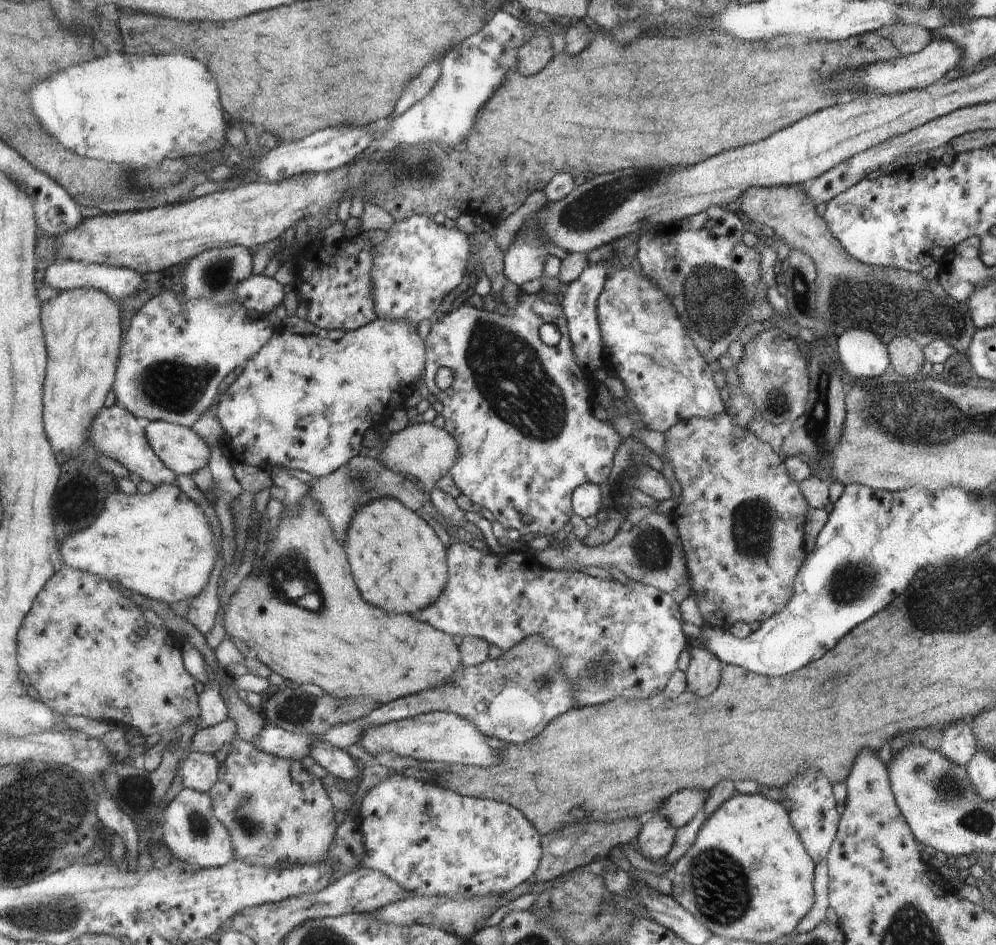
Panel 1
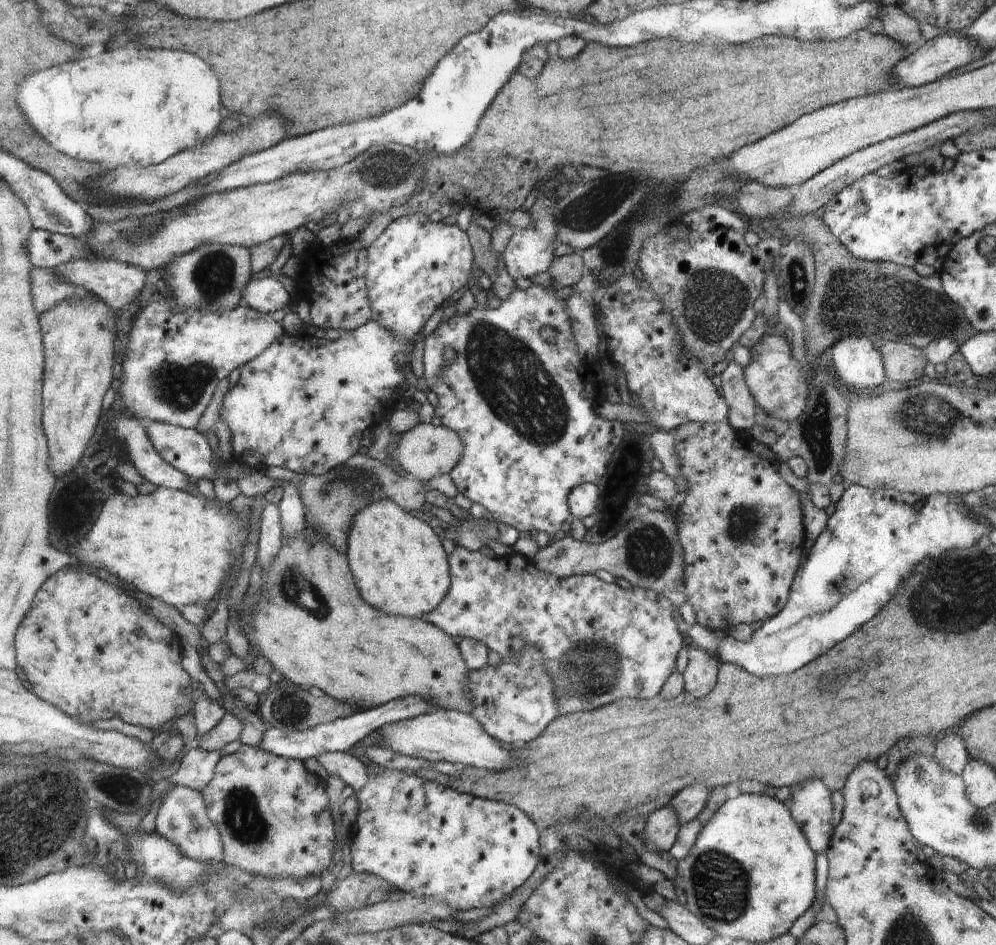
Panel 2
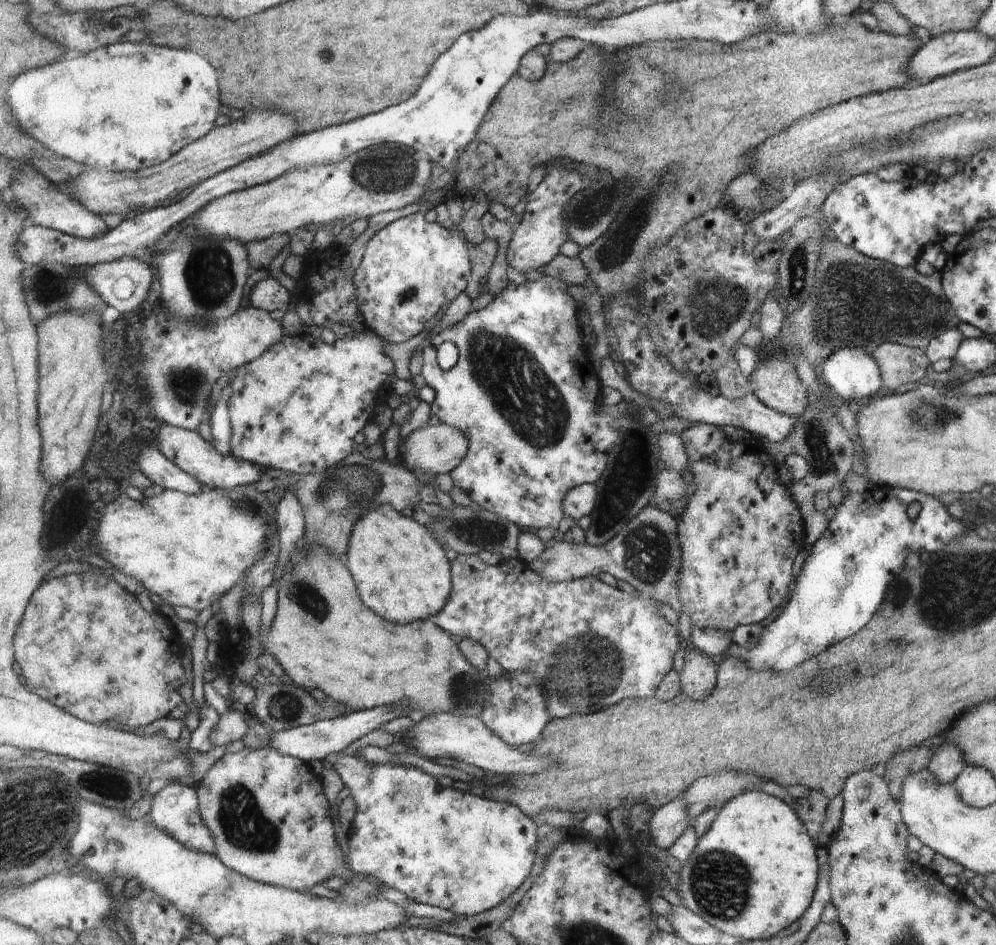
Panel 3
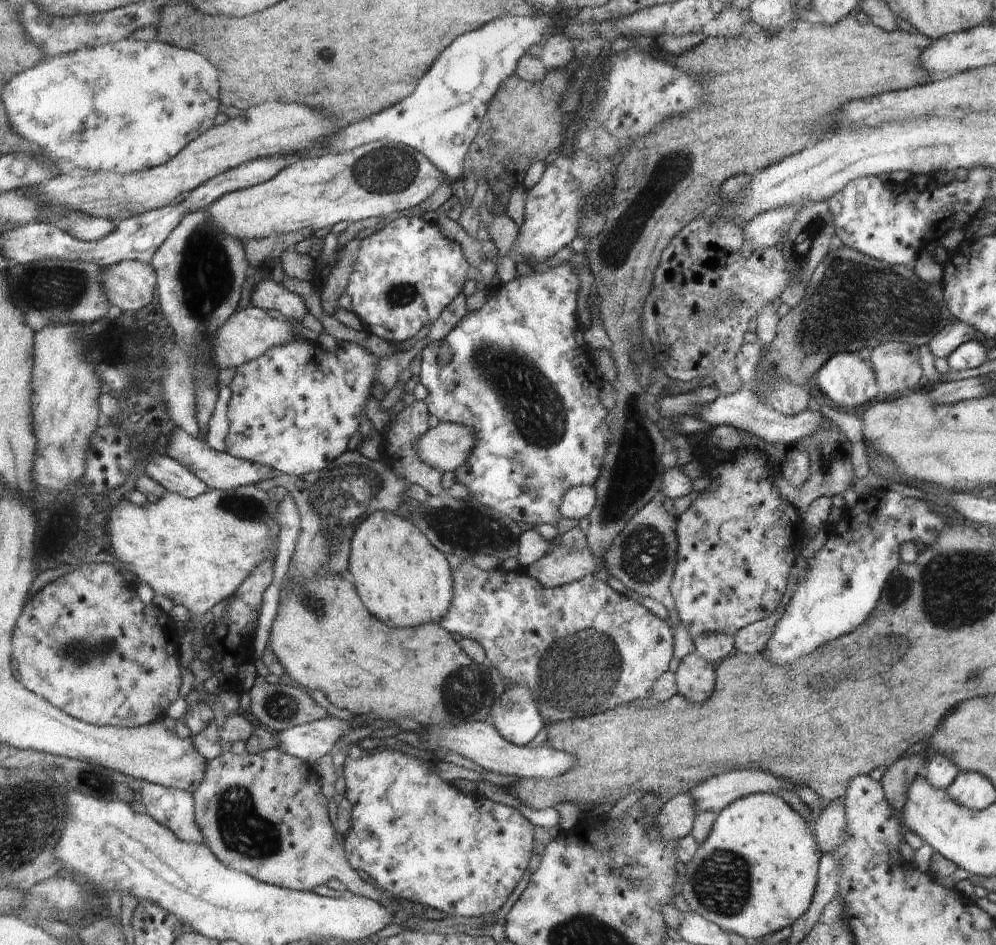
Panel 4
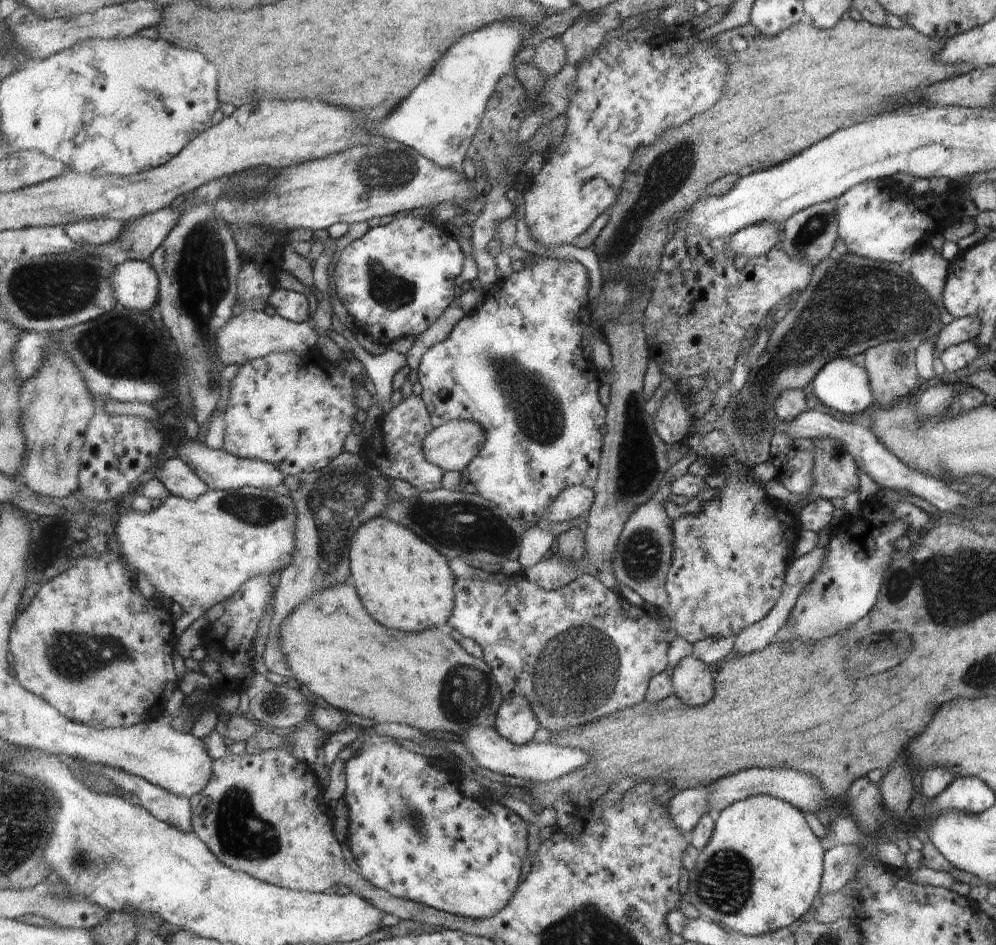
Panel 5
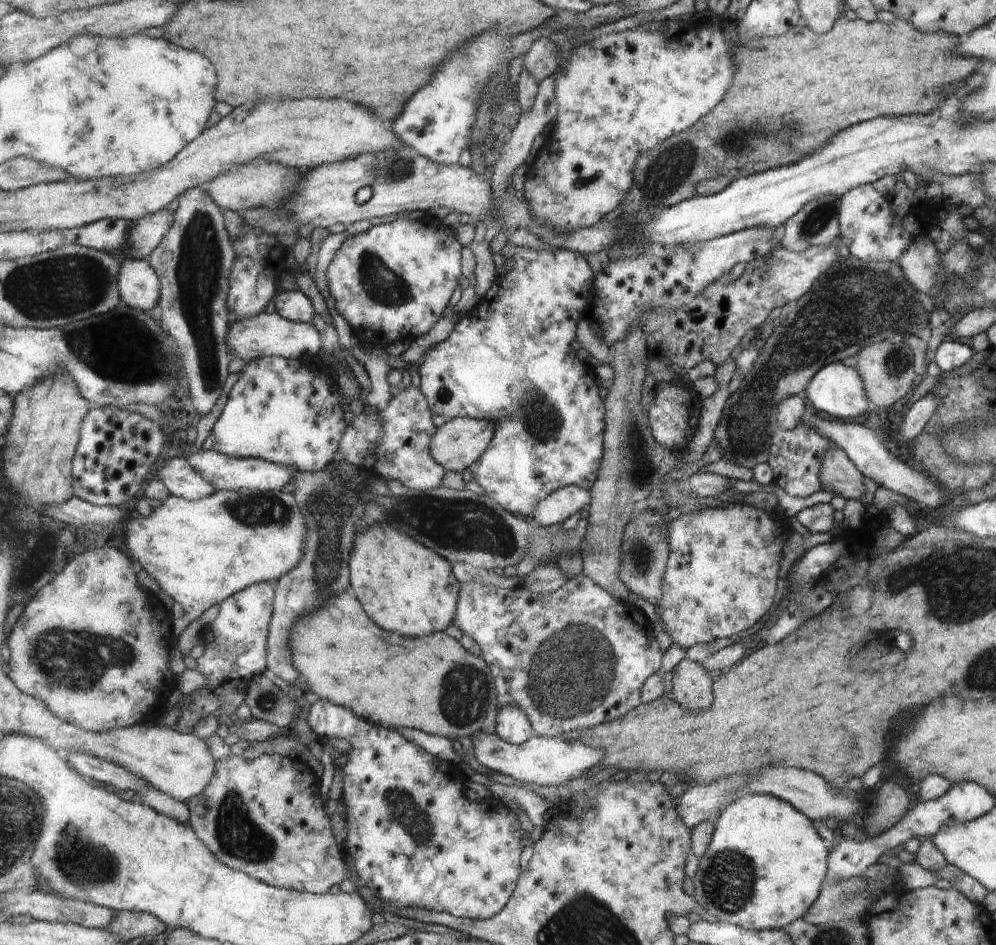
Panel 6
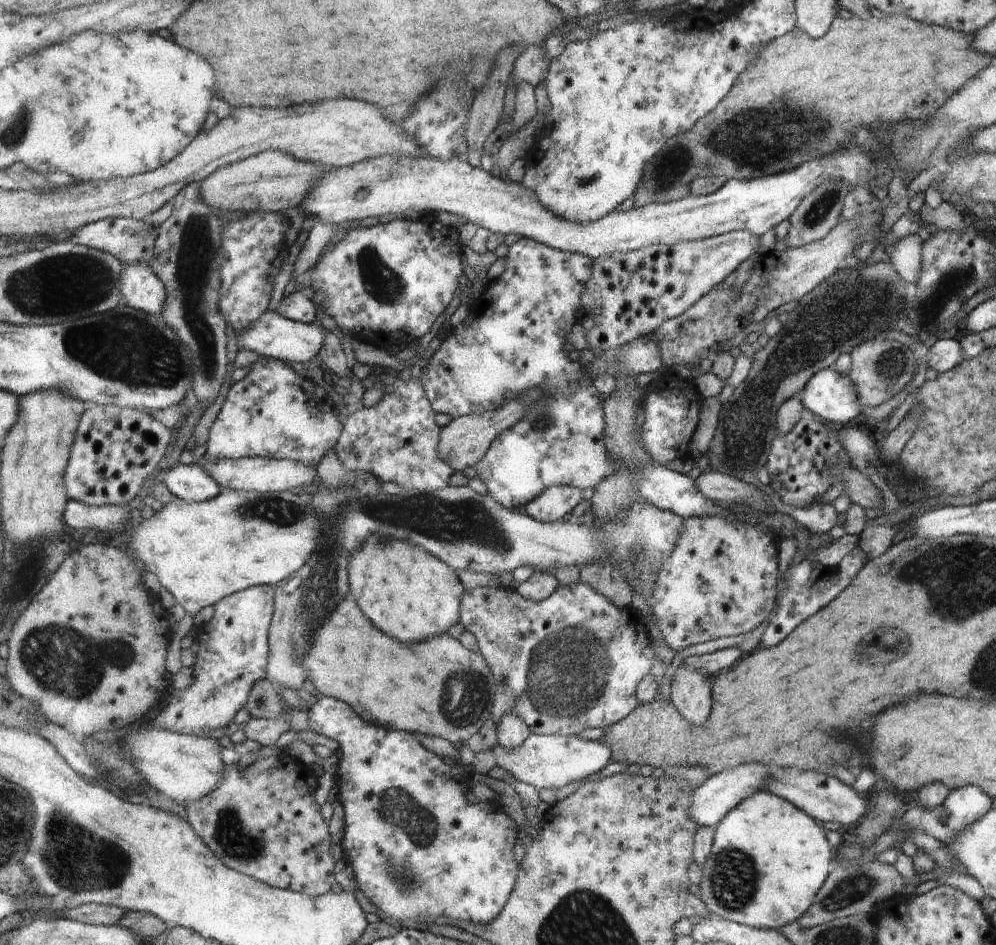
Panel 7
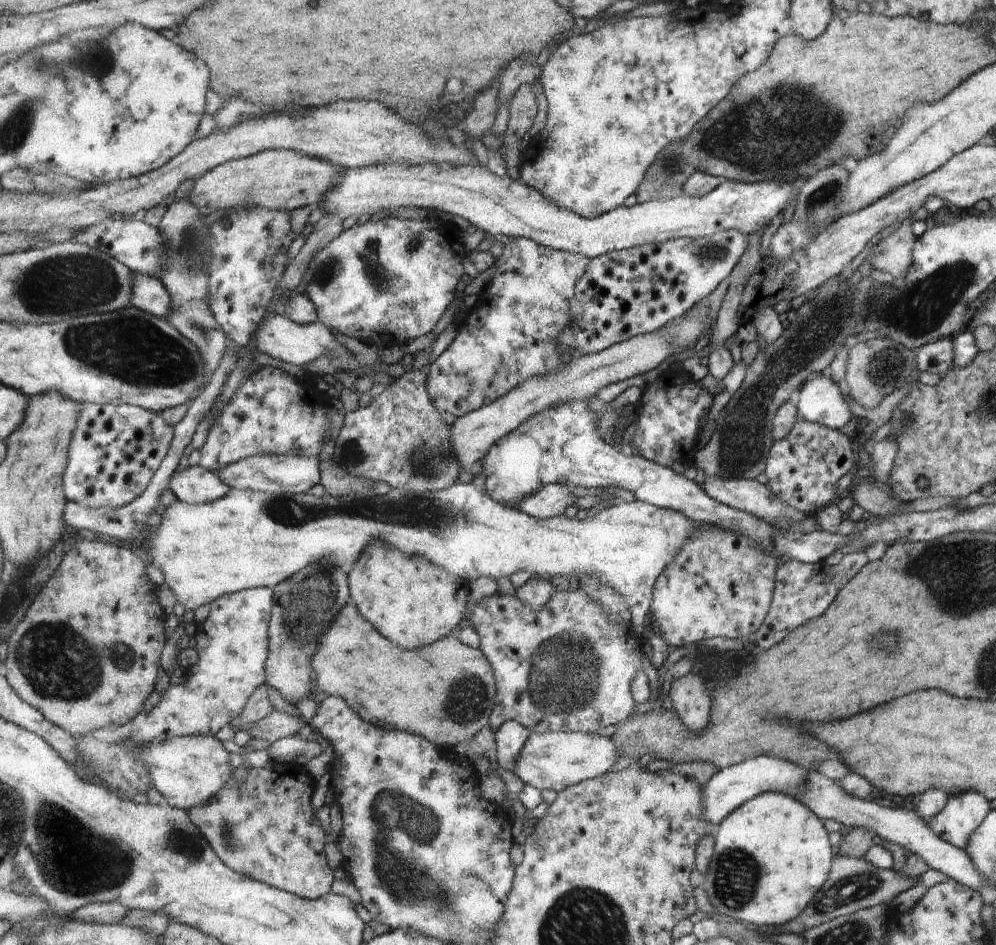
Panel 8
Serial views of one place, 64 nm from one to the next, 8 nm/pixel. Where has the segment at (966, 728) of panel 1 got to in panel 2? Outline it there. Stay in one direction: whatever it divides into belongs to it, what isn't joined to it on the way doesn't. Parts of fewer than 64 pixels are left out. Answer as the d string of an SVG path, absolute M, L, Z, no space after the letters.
M952 732L948 736L944 736L942 740L937 742L935 752L933 754L934 760L938 760L950 774L962 773L966 764L971 760L964 740Z

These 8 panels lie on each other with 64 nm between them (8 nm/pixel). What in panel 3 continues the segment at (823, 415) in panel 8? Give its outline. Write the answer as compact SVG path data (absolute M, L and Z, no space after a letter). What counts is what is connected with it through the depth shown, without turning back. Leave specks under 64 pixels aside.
M842 346L842 350L838 350L836 354L833 352L826 360L818 364L817 376L819 380L830 386L839 402L846 403L850 407L858 400L872 396L884 385L879 363L876 362L873 354L866 353L860 346Z

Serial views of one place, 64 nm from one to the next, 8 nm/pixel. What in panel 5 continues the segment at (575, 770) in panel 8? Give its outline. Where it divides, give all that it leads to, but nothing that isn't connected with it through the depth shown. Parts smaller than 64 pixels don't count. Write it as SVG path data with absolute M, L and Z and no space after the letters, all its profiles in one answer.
M489 724L475 726L470 732L464 734L464 738L461 739L460 736L459 742L465 744L468 752L474 756L474 762L478 762L482 768L488 768L488 770L501 775L524 778L534 784L559 780L560 777L566 777L568 773L582 768L590 760L590 756L584 751L561 747L552 741L547 743L530 741L523 745L517 745L505 739L495 730L494 726L491 727Z

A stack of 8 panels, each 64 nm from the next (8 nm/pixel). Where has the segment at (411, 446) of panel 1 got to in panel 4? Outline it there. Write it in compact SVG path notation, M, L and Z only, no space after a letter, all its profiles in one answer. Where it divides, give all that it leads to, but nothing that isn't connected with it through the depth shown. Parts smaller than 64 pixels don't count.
M440 422L418 438L416 450L428 466L442 474L456 472L468 461L478 444L475 436L472 427Z

